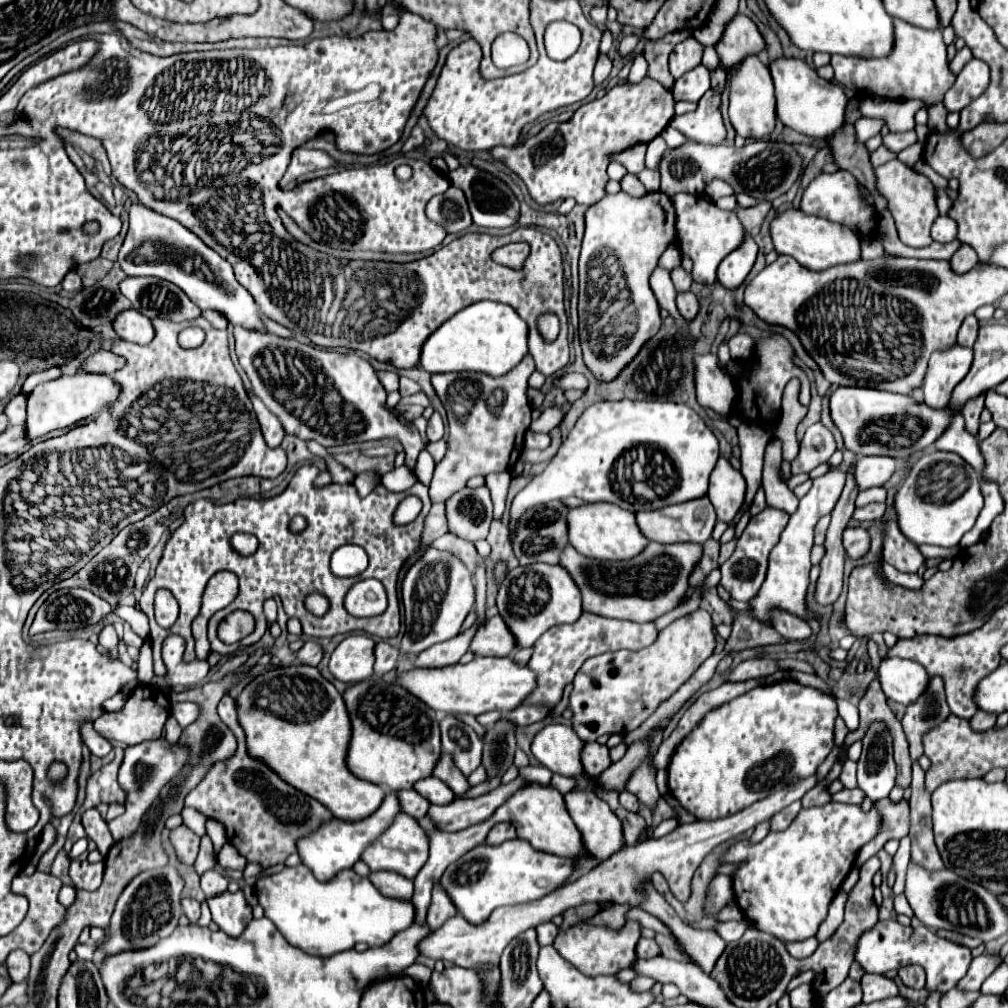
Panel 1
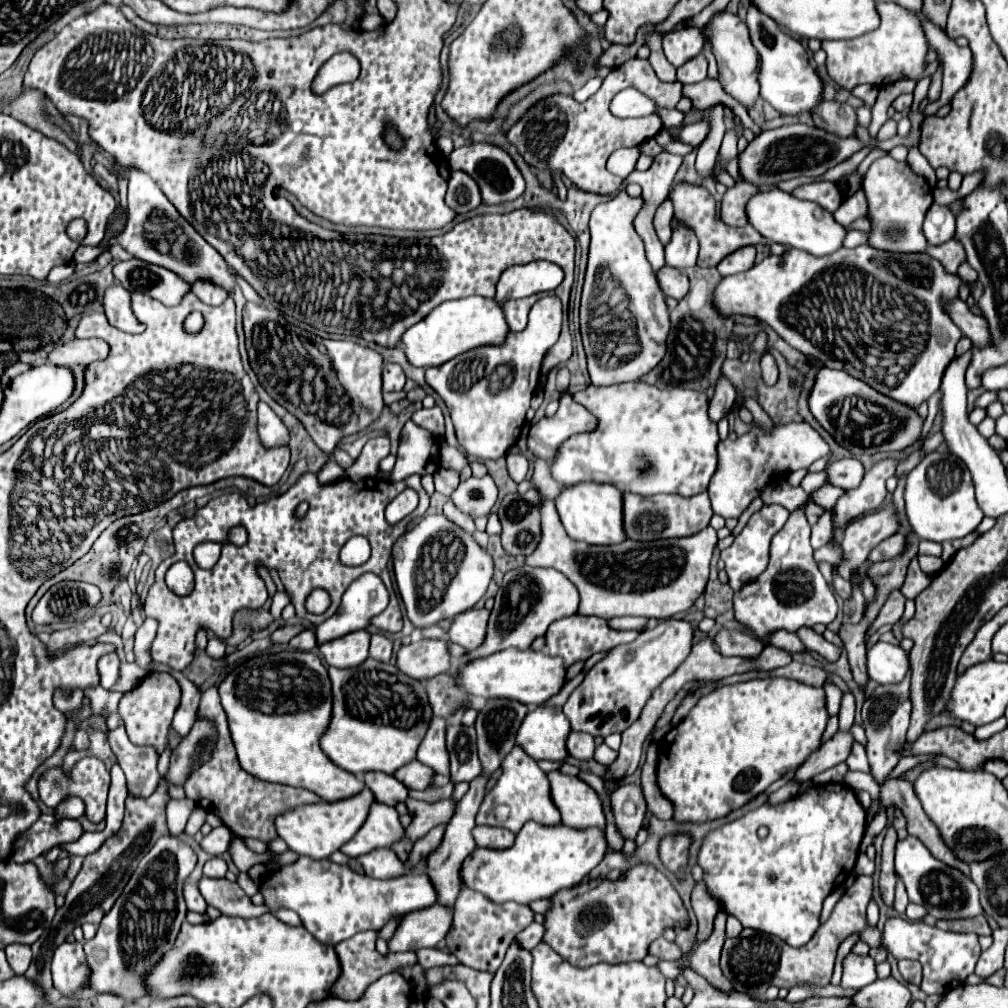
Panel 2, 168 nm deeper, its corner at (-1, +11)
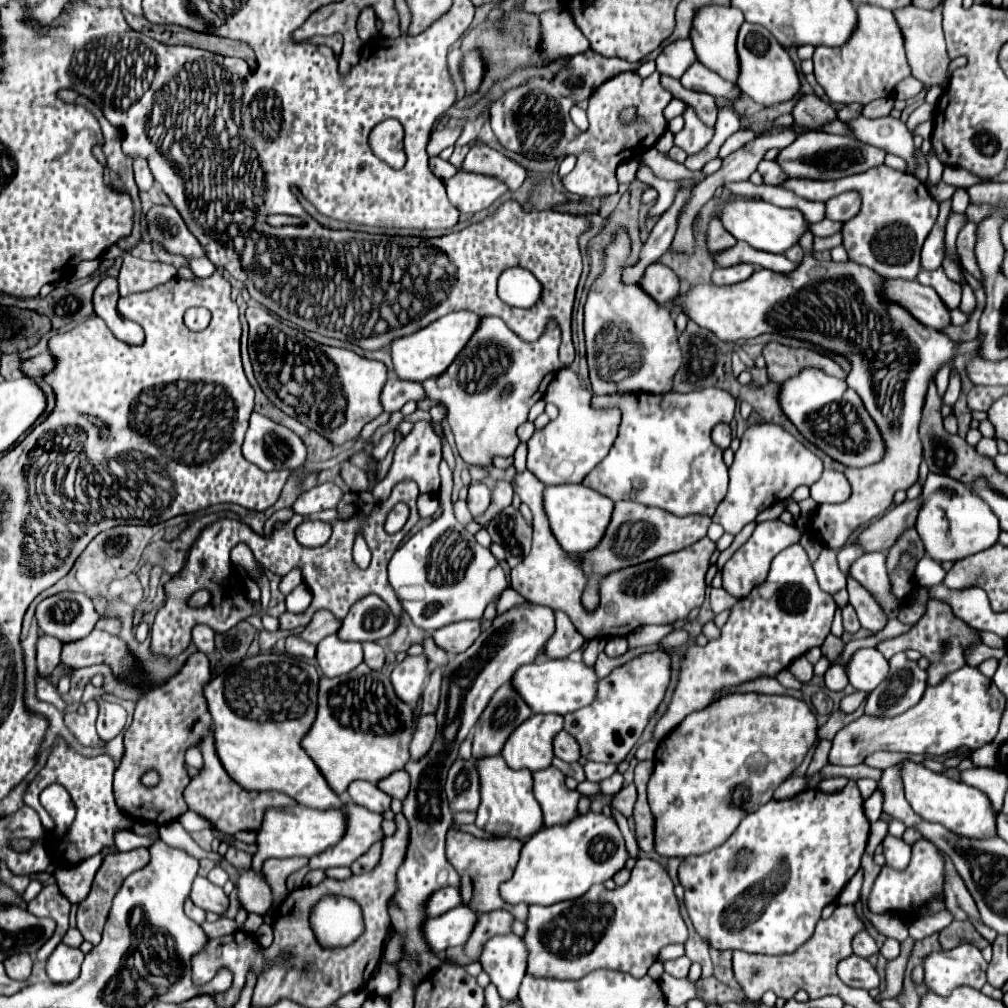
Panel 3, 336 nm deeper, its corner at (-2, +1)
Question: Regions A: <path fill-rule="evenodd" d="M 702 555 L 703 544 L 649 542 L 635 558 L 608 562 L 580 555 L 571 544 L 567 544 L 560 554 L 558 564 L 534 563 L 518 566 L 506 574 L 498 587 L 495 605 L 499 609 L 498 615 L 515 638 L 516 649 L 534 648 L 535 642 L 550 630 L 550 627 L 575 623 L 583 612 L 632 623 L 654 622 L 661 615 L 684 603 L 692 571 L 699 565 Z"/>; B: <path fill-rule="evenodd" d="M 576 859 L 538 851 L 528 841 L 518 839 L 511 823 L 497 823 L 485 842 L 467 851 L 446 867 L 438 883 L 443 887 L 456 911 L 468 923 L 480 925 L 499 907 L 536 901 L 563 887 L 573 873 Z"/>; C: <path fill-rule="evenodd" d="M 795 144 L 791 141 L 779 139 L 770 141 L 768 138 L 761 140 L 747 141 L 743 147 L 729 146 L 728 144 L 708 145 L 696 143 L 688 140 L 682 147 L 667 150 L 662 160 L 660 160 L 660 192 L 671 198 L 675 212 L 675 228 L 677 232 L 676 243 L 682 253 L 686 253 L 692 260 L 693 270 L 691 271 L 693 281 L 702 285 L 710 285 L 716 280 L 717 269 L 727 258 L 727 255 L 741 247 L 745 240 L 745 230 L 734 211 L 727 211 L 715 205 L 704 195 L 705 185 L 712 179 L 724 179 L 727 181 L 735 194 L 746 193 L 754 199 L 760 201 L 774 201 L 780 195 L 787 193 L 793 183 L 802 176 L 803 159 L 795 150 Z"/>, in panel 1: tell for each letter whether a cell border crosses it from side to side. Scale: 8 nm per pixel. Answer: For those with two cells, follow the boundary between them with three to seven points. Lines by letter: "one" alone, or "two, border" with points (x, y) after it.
A: two, border (558, 565), (569, 575), (578, 589), (581, 598), (581, 608), (584, 611)
B: two, border (516, 838), (505, 840), (496, 845), (484, 843)
C: two, border (703, 194), (690, 194), (679, 191), (670, 197)

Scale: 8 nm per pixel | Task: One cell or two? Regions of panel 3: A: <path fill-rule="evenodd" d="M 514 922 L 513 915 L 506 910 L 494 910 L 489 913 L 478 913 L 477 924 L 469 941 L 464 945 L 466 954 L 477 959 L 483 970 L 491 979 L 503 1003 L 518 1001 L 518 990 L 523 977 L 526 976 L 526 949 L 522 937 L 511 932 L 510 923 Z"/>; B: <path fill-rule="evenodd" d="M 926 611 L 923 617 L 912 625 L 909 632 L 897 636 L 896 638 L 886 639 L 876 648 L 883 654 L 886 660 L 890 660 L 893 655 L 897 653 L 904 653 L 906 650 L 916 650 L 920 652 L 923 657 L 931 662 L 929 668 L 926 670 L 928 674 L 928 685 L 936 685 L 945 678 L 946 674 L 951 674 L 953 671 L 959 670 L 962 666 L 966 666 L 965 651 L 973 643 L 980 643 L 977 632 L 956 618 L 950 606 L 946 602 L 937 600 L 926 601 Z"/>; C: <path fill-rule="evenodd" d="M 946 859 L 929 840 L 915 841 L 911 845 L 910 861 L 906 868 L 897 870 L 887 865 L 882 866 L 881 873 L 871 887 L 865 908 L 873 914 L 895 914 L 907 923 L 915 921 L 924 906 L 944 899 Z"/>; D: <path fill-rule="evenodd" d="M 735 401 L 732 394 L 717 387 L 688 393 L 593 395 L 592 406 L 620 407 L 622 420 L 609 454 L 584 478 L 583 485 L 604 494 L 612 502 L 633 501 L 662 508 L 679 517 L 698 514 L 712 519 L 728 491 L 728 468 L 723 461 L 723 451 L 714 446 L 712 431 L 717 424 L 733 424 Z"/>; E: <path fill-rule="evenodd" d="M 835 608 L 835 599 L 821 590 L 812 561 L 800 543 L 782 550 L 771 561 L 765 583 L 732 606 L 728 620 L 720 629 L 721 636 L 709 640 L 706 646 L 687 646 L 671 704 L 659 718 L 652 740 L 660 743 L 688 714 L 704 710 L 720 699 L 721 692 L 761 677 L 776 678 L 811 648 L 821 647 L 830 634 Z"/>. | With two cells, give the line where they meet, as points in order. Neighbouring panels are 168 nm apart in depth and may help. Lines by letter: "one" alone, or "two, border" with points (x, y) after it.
A: two, border (511, 933), (493, 935), (481, 947), (478, 959)
B: one
C: one
D: one
E: one

